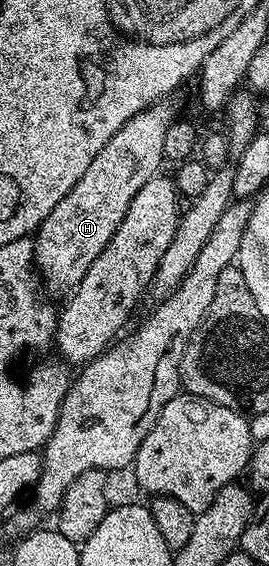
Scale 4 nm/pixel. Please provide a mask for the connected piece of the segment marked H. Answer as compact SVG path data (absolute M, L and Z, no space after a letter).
M161 100L147 106L138 116L134 116L110 136L106 148L94 156L90 168L86 168L82 180L70 188L62 200L54 207L54 212L42 220L34 235L34 262L38 274L52 286L65 292L71 291L86 276L90 264L98 260L102 248L110 244L110 236L118 232L130 200L138 196L138 188L146 180L161 173L164 162L162 144L170 124L177 121L178 114L171 101Z

